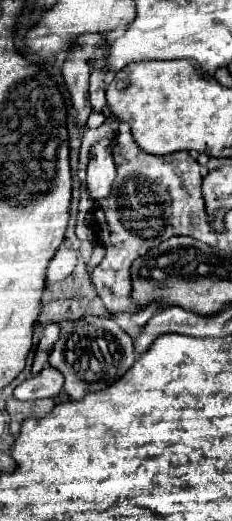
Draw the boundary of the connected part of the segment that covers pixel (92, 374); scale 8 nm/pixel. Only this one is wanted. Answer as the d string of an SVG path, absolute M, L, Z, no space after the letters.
M87 316L61 326L61 334L51 350L49 364L65 376L65 392L69 398L77 400L91 390L103 390L111 386L111 382L121 378L133 366L135 358L137 354L133 350L131 336L123 332L115 320Z

